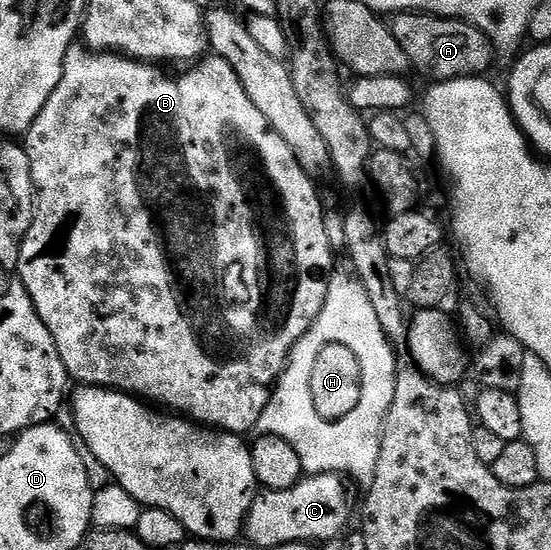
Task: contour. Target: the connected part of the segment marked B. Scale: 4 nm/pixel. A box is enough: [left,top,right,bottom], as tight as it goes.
[18,46,332,434]

